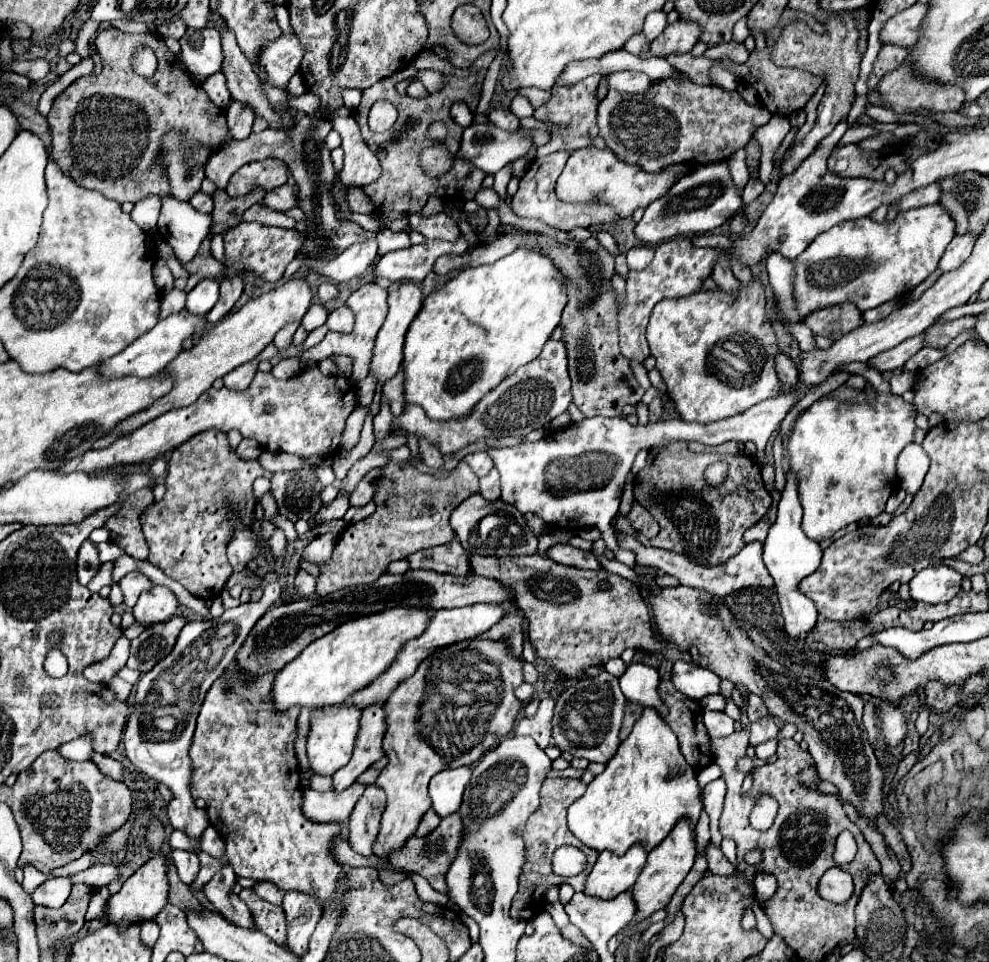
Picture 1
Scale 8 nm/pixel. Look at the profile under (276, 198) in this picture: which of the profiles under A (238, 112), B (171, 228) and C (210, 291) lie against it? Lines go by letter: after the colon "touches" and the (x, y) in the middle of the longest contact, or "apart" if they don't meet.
A: apart
B: apart
C: apart

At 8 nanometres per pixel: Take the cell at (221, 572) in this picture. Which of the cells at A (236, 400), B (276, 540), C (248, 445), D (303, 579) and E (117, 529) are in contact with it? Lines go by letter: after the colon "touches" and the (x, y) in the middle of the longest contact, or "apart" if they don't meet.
A: touches (198, 434)
B: apart
C: touches (243, 457)
D: apart
E: touches (142, 530)

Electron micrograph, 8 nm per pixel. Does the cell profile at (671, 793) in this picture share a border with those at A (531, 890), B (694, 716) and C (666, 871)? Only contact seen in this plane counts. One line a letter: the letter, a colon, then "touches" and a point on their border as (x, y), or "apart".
A: touches (571, 831)
B: touches (679, 745)
C: touches (671, 831)

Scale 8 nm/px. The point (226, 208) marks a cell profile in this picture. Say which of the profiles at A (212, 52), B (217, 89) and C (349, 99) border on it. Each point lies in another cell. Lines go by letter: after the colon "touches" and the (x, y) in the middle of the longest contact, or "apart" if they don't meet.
A: apart
B: apart
C: apart

